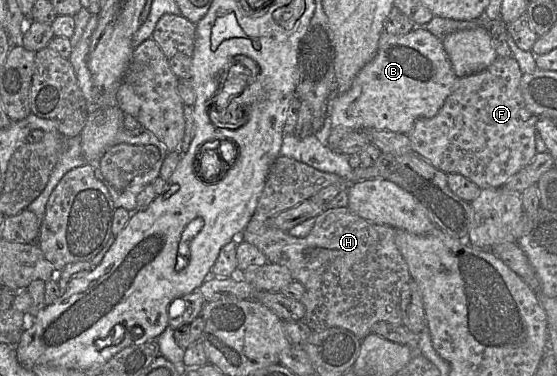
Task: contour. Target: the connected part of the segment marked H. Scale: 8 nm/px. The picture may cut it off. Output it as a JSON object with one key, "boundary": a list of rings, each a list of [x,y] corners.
{"boundary":[[[339,207],[324,210],[316,217],[315,224],[312,230],[305,237],[293,237],[287,231],[273,228],[268,225],[266,219],[269,218],[260,218],[258,216],[254,216],[241,233],[239,239],[256,246],[266,256],[268,263],[285,266],[290,271],[293,280],[300,282],[304,286],[305,292],[300,299],[300,302],[305,307],[304,322],[312,331],[321,331],[328,328],[338,327],[352,332],[358,339],[362,340],[365,336],[372,333],[372,327],[377,322],[402,324],[400,308],[401,290],[403,286],[411,280],[411,275],[408,265],[395,243],[396,229],[394,227],[369,222],[351,212],[348,207]]]}

